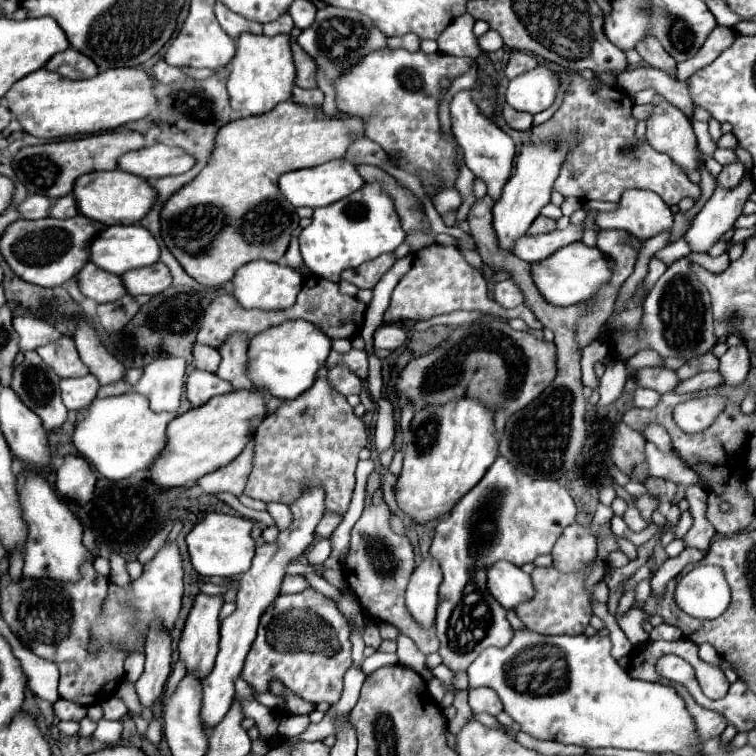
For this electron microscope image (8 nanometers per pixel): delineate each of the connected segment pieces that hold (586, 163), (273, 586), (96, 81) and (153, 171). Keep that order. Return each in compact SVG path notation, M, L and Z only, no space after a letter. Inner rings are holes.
M571 73L563 105L547 123L531 129L533 143L561 143L567 135L577 135L575 149L567 153L561 165L555 191L563 197L577 197L583 201L597 199L617 203L627 189L649 189L655 191L669 207L677 205L683 197L699 197L699 185L691 183L671 157L655 151L649 143L637 145L637 121L631 115L631 107L633 101L623 89L609 87L597 77L585 79L581 73Z
M313 487L313 489L305 491L291 505L293 525L287 531L279 533L277 543L273 543L273 545L265 543L265 545L257 547L257 555L253 559L253 565L249 567L247 573L241 575L241 579L239 579L241 587L239 587L239 593L237 593L237 609L235 609L235 613L231 613L227 619L221 621L219 655L217 655L213 671L203 679L201 721L203 721L203 727L207 731L211 731L215 725L219 725L219 721L223 721L223 717L231 709L233 697L235 697L235 679L241 675L243 661L249 653L251 643L255 641L259 619L265 613L265 609L273 603L273 599L279 595L279 587L281 587L281 581L285 577L285 565L291 563L293 559L297 559L307 549L307 545L313 541L315 527L323 517L323 499L325 499L323 489Z
M123 67L107 69L91 79L69 81L47 69L23 77L5 95L9 111L29 135L41 139L61 139L71 135L93 135L113 131L125 123L145 119L155 105L153 83L145 71Z
M155 143L151 147L129 151L119 159L119 167L127 173L135 173L145 179L159 179L167 175L187 173L195 165L195 157L183 153L179 147Z

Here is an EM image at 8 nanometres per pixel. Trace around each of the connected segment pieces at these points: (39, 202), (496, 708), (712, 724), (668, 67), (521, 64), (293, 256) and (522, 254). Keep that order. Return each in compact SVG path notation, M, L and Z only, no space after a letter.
M29 195L19 205L19 213L23 219L43 219L43 217L49 217L51 205L55 205L55 199L47 199L41 195Z
M477 687L477 689L469 689L469 705L473 709L473 713L489 713L489 715L497 715L503 711L503 705L497 697L497 693L489 687Z
M675 685L677 691L683 695L685 703L687 703L687 709L689 713L693 715L695 723L697 723L697 729L699 729L699 735L703 739L709 739L709 737L717 737L725 731L727 727L727 719L721 715L721 713L715 713L715 711L709 711L709 709L703 709L699 703L695 703L695 699L687 693L685 687L681 685Z
M653 37L645 39L643 43L637 45L637 51L639 51L639 55L643 57L645 63L649 63L655 69L665 71L669 77L675 79L675 65L677 63L669 57L669 53L665 53L665 49L659 45L657 39L653 39Z
M515 51L515 53L511 53L511 59L509 59L509 65L507 65L505 73L507 73L509 79L515 79L515 77L523 75L525 71L535 69L535 65L537 65L535 57L531 57L527 53L521 53L521 51Z
M297 237L291 239L291 245L289 245L289 249L287 249L283 261L285 261L289 267L295 267L295 269L297 269L299 265L303 265L303 259L301 259L301 253L299 253L299 241L297 241Z
M569 225L563 231L553 231L553 233L545 233L545 235L537 235L537 237L525 235L515 243L513 253L527 263L543 261L545 257L553 255L557 249L561 249L573 241L581 241L583 229L585 229L583 225Z

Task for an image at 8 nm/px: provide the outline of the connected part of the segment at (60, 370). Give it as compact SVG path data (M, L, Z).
M61 337L55 343L43 345L37 349L41 359L59 375L59 377L83 377L89 373L87 365L79 359L77 347L71 337Z

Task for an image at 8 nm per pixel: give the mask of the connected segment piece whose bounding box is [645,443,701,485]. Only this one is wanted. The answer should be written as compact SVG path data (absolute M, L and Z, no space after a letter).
M645 443L645 463L649 477L661 477L671 479L675 483L683 485L699 485L699 473L685 467L679 457L673 455L673 451L663 453L653 443Z

